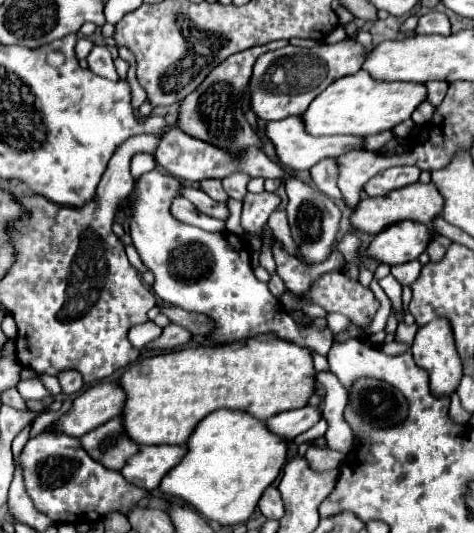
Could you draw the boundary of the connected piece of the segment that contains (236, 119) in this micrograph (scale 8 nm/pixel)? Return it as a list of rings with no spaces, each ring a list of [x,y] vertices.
[[[279,40],[261,45],[261,47],[251,47],[251,49],[239,51],[237,55],[227,57],[227,61],[219,63],[219,67],[215,67],[215,71],[211,71],[203,79],[203,83],[199,85],[199,89],[195,89],[195,93],[189,93],[181,101],[177,127],[195,139],[207,141],[235,155],[247,147],[261,147],[257,117],[251,111],[251,103],[249,103],[249,79],[251,79],[253,65],[259,55],[288,44],[289,41]]]

